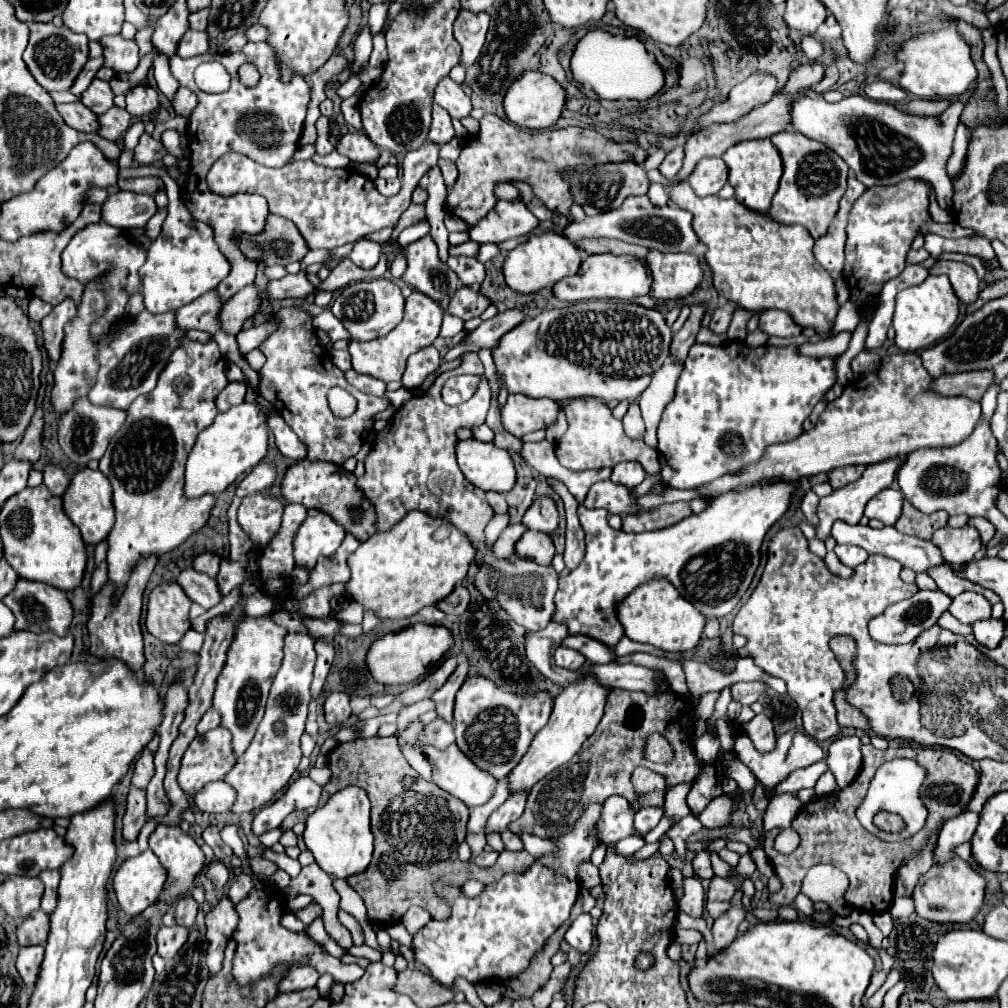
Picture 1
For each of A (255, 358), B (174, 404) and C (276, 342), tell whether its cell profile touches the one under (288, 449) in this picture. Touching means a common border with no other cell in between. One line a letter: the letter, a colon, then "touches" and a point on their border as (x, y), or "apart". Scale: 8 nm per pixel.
A: apart
B: apart
C: touches (292, 430)

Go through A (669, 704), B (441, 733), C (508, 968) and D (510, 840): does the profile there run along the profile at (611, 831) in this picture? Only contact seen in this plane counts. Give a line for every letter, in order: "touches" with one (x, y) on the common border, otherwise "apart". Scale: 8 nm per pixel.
A: touches (620, 797)
B: apart
C: touches (595, 825)
D: apart

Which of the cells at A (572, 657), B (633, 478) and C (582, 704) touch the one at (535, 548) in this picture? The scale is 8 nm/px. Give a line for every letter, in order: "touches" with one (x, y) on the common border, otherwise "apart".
A: apart
B: apart
C: apart

